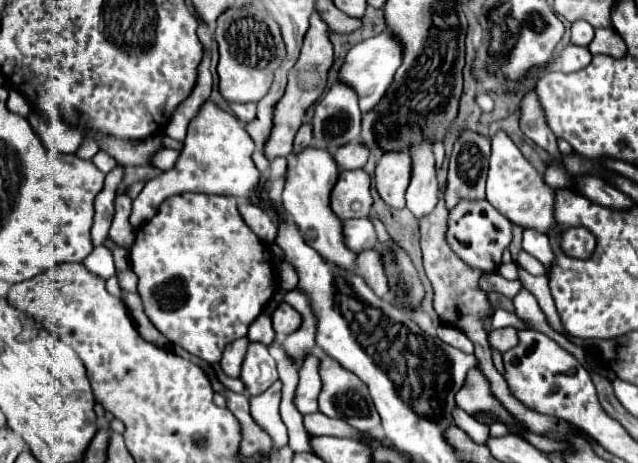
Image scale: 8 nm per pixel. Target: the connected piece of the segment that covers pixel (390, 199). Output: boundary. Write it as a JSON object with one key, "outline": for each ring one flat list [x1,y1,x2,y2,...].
{"outline":[[388,152,376,166,376,190,392,208,404,208,404,192,412,176,412,158,404,152]]}

